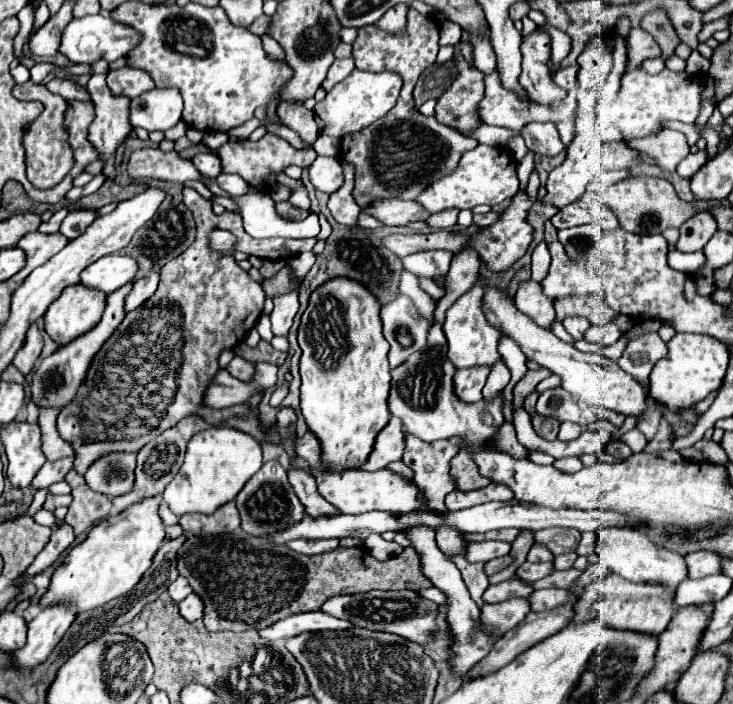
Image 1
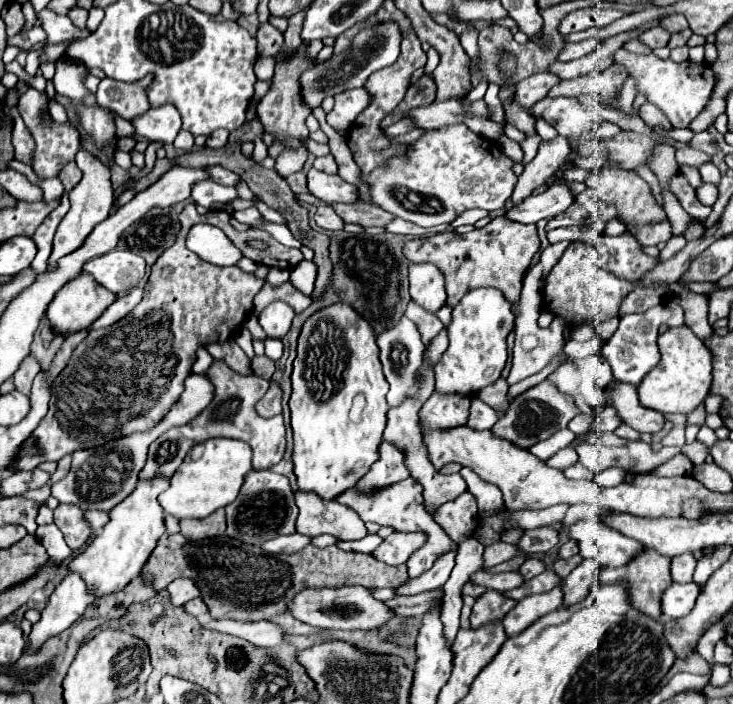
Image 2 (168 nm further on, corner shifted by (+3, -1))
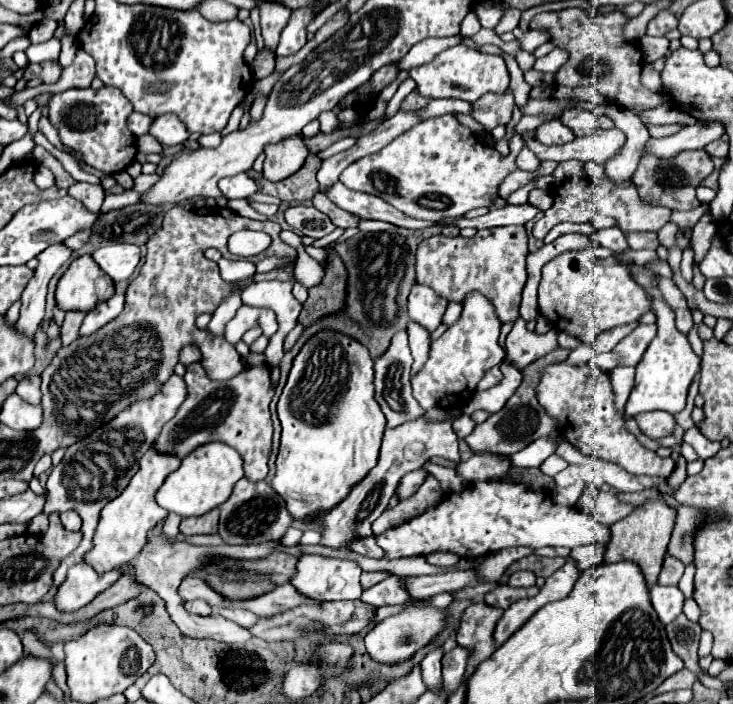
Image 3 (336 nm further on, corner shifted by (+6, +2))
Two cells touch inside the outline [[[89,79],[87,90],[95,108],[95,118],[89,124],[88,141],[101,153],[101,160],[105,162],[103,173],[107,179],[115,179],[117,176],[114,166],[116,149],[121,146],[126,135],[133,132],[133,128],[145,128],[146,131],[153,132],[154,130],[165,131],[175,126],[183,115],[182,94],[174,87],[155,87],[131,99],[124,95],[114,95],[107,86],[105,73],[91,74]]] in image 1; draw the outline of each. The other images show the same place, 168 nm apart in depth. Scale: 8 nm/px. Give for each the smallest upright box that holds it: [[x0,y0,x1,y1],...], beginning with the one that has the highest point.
[[88,74,133,179],[130,88,183,132]]

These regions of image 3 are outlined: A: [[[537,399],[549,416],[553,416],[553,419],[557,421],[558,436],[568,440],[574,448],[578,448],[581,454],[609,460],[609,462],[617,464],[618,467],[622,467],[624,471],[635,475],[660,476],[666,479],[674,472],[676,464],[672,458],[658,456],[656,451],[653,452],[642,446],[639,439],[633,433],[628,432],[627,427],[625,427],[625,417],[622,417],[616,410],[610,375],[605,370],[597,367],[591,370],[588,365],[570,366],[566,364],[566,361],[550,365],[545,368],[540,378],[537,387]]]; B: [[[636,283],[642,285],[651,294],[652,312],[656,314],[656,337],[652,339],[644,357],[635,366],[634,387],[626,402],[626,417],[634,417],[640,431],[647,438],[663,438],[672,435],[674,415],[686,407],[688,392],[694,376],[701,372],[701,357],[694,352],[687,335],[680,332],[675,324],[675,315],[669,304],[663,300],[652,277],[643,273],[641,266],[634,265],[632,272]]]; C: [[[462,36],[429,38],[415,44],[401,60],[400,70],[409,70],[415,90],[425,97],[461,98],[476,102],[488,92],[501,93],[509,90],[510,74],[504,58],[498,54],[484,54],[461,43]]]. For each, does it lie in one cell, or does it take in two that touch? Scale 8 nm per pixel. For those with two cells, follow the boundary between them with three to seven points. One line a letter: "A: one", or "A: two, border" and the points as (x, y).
A: one
B: two, border (673, 415), (668, 411), (650, 410), (633, 416)
C: two, border (461, 43), (447, 47), (430, 61), (412, 67), (409, 70)

